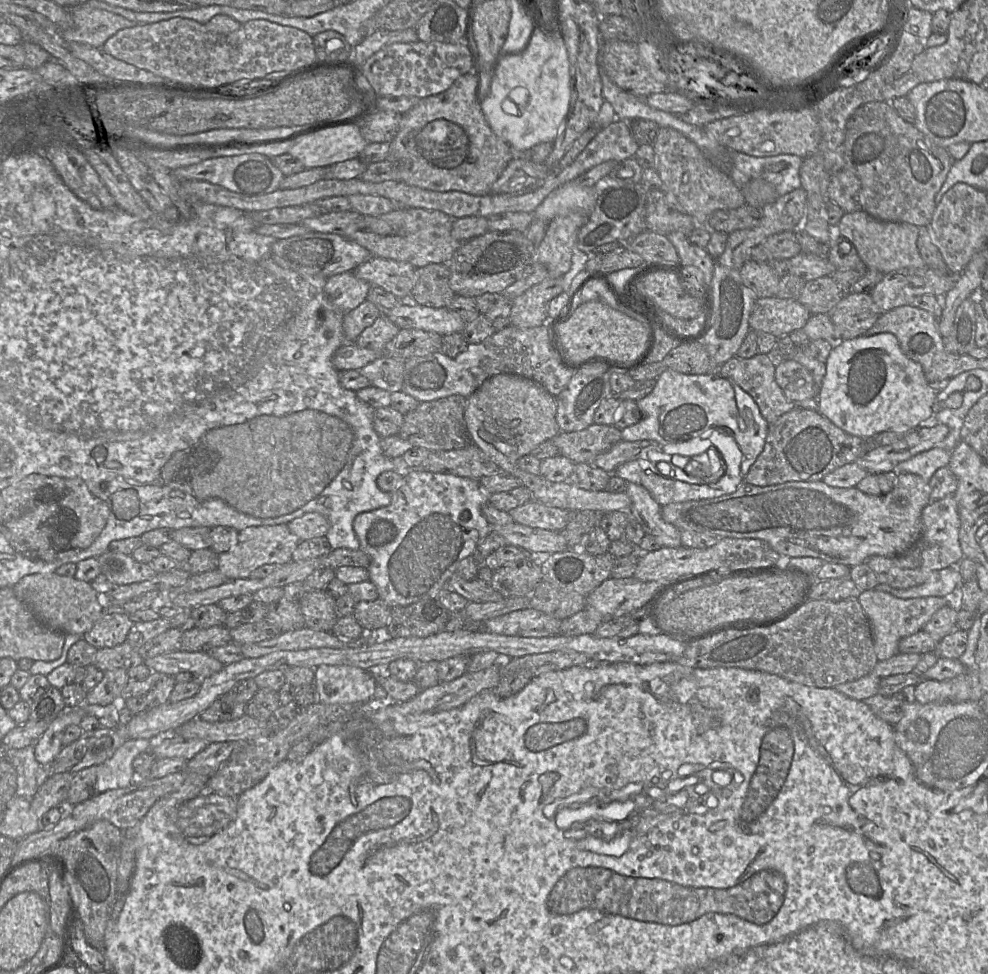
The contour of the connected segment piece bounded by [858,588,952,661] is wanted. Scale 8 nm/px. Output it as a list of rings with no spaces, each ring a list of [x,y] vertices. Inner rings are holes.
[[[874,588],[862,591],[858,601],[872,629],[874,651],[877,659],[878,661],[884,661],[899,654],[899,641],[922,630],[934,613],[949,605],[952,599],[946,597],[903,599]]]

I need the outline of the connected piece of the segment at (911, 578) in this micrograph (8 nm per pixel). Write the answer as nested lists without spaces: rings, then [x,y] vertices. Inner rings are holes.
[[[954,494],[930,502],[922,511],[922,532],[918,541],[904,554],[892,557],[871,556],[865,561],[876,574],[878,584],[908,589],[924,583],[931,572],[956,566],[964,558],[959,542],[960,517]]]

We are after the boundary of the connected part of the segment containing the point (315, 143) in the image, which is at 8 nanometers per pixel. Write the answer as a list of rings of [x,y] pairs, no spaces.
[[[353,124],[317,128],[291,138],[292,146],[287,153],[302,163],[303,170],[328,167],[339,162],[357,158],[368,144],[361,134],[360,125]]]

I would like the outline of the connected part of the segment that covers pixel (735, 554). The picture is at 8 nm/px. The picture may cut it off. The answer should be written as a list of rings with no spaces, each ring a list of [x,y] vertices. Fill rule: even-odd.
[[[721,538],[718,542],[705,549],[688,548],[683,545],[679,547],[661,547],[655,551],[639,554],[638,564],[633,577],[639,581],[658,581],[661,584],[668,584],[676,580],[683,580],[687,577],[704,575],[712,571],[760,571],[771,569],[780,559],[780,555],[774,551],[766,542],[750,538]]]

